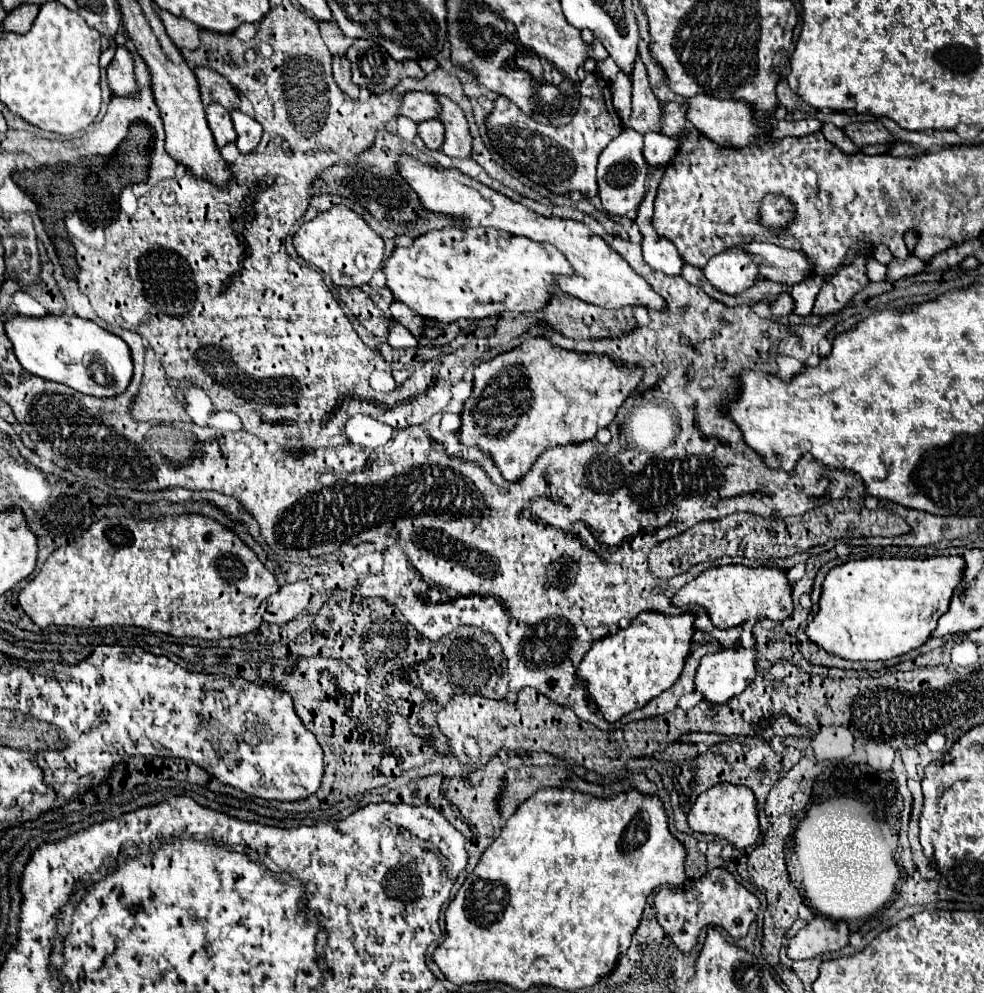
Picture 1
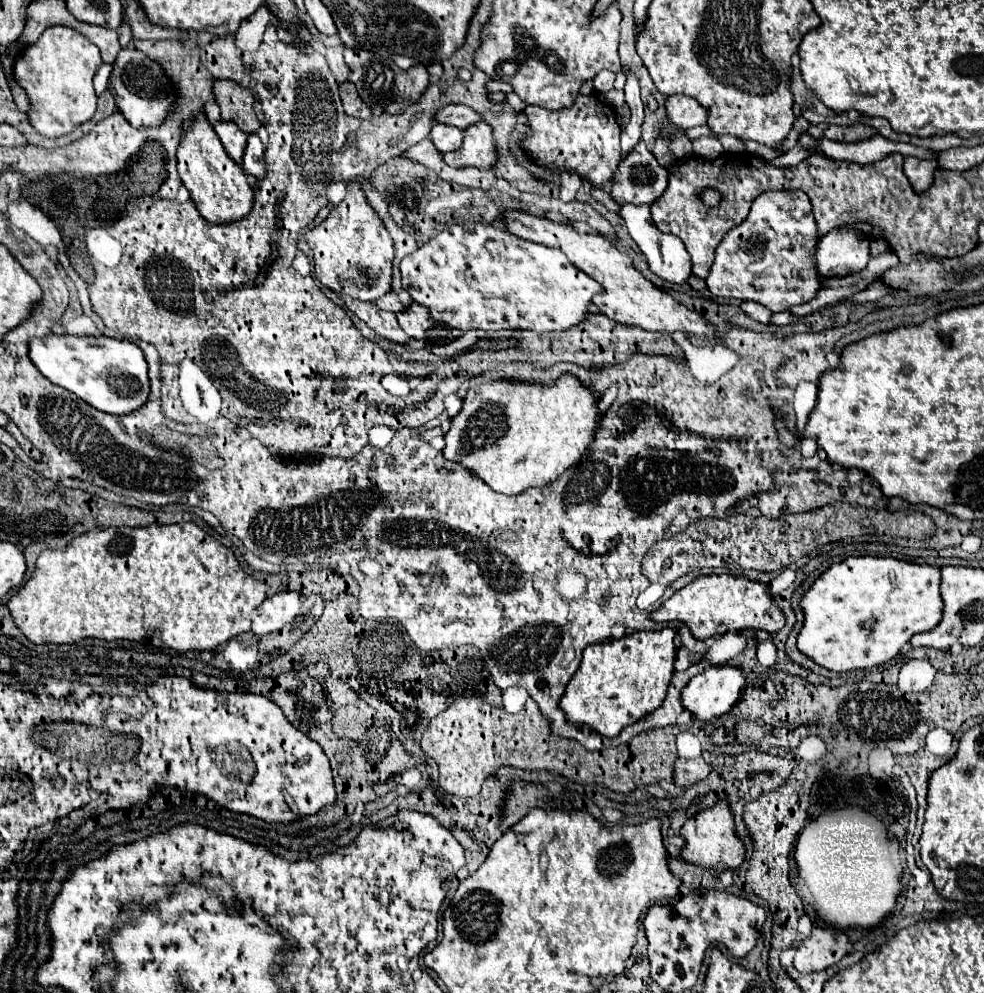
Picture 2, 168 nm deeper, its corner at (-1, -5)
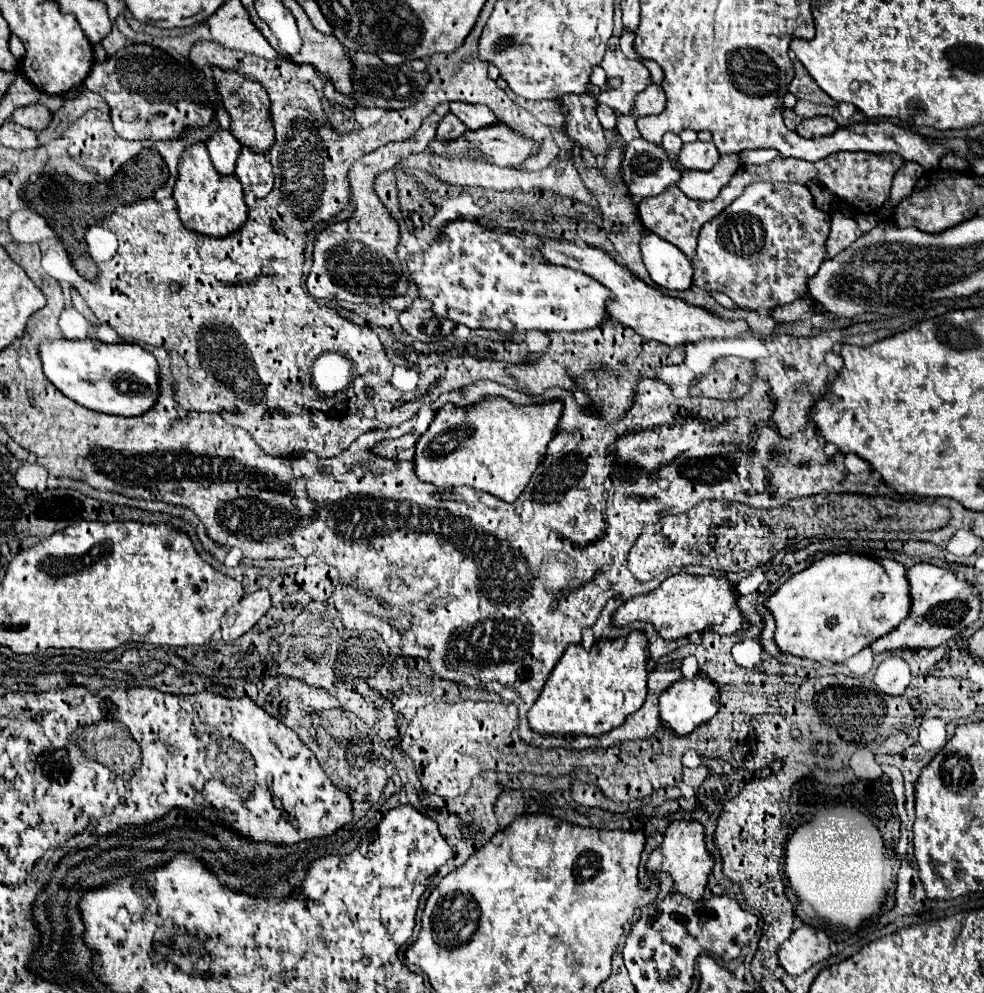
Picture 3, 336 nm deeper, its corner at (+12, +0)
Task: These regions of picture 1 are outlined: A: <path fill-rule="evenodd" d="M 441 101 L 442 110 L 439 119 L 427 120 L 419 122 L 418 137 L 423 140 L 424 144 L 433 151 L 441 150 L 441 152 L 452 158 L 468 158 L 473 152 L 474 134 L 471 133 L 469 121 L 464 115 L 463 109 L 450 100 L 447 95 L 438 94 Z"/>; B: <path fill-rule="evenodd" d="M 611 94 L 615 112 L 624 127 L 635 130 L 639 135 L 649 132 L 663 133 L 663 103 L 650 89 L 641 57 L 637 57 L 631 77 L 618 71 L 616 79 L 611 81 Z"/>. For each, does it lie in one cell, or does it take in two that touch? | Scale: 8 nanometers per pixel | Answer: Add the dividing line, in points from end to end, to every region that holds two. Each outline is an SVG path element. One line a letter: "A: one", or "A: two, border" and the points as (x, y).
A: two, border (439, 119), (439, 122), (444, 127), (441, 149)
B: two, border (631, 77), (630, 114), (629, 119), (624, 124)

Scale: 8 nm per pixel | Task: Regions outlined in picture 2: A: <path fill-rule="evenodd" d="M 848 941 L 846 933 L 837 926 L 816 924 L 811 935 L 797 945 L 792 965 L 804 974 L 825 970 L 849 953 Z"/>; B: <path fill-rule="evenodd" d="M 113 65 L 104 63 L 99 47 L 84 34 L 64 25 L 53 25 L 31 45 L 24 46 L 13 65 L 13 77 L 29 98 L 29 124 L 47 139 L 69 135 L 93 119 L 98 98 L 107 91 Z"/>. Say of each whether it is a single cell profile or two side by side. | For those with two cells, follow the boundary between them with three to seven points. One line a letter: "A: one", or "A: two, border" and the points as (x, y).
A: one
B: two, border (103, 63), (92, 76), (92, 88), (98, 97)

